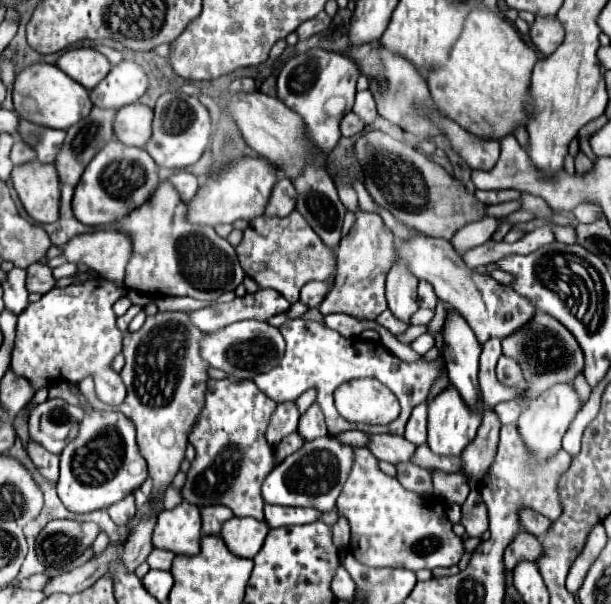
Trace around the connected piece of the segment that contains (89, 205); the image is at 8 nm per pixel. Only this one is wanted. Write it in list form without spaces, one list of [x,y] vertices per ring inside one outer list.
[[[112,139],[98,151],[98,155],[88,163],[84,175],[80,177],[72,199],[74,215],[78,221],[92,227],[114,223],[126,217],[130,211],[138,209],[138,205],[144,205],[156,191],[158,183],[158,165],[144,149]]]

